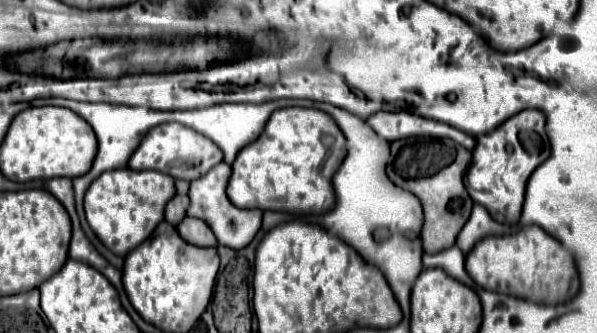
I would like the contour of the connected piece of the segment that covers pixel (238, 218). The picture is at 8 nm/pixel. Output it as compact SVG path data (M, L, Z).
M220 162L204 178L198 178L198 180L190 182L190 208L188 208L188 216L204 220L212 228L212 232L216 234L216 238L218 238L218 242L222 246L240 250L240 248L246 248L254 240L256 232L260 230L262 210L240 210L240 208L236 208L228 200L226 186L228 186L230 174L232 174L232 168L228 164L224 164L224 162Z

